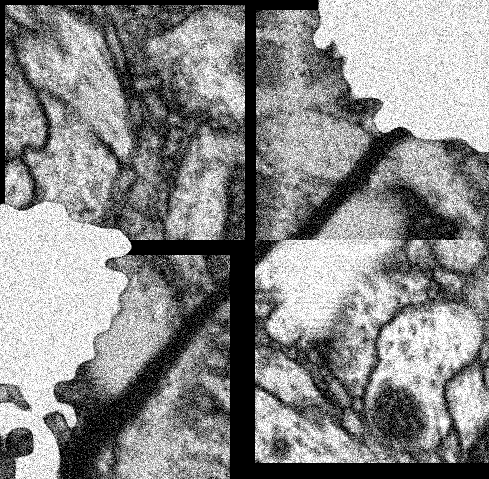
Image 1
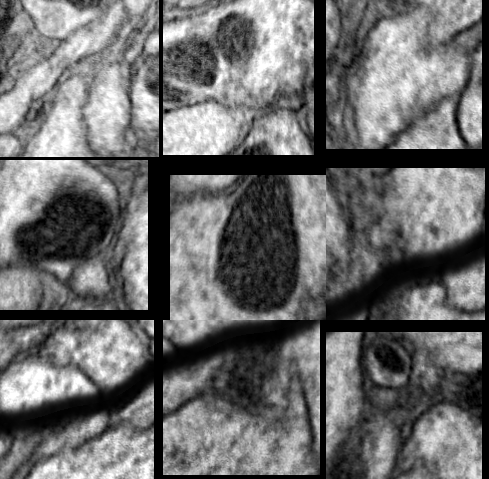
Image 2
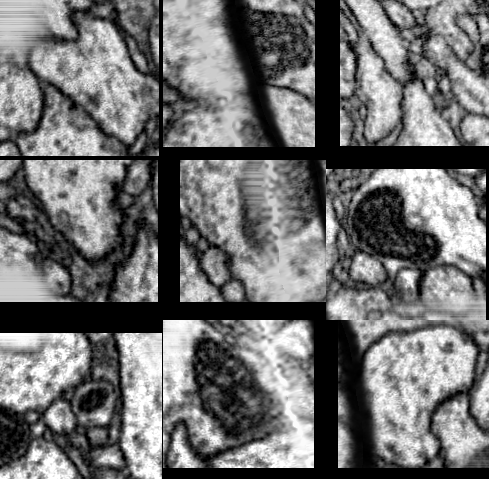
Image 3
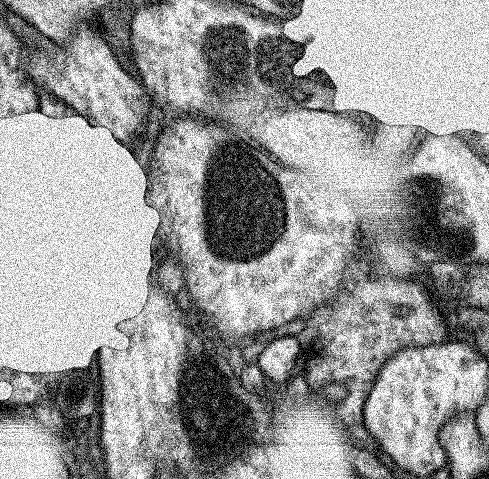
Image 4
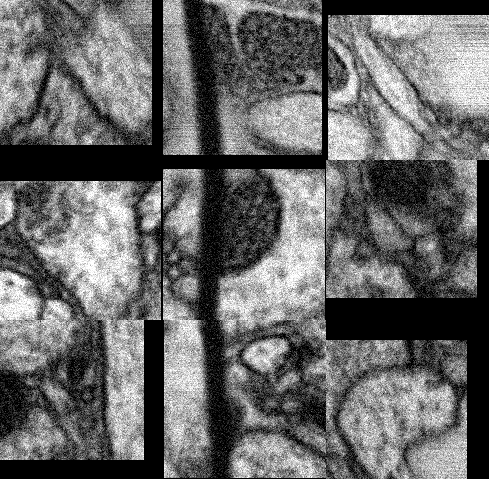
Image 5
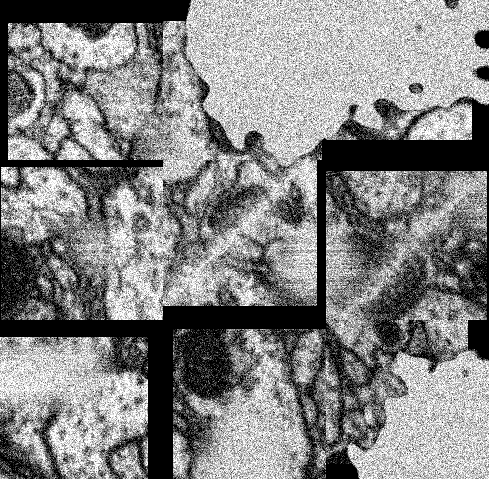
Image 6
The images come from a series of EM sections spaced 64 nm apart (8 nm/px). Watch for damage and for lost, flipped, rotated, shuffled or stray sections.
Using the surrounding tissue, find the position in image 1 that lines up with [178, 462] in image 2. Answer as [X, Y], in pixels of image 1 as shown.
[281, 450]

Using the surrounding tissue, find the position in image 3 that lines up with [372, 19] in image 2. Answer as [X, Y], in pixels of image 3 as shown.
[117, 22]

